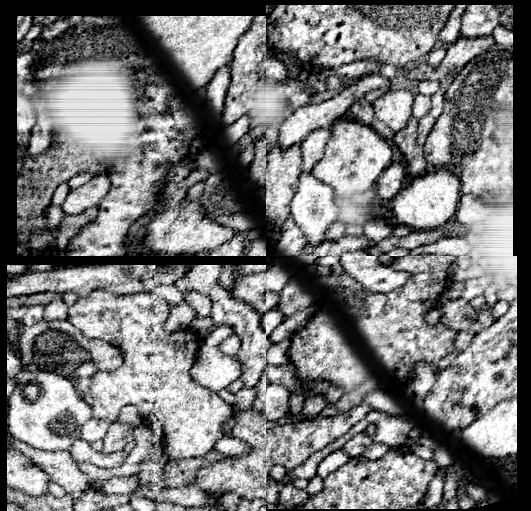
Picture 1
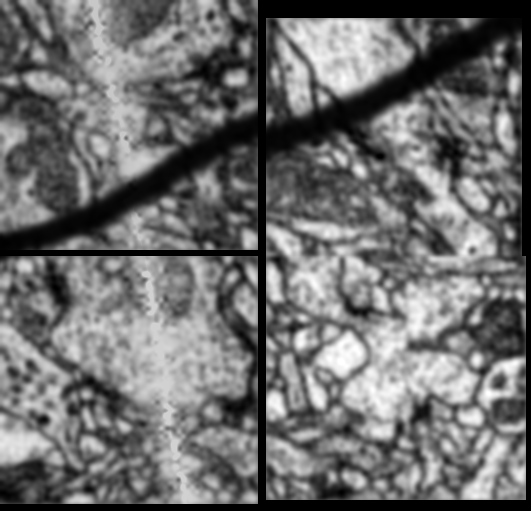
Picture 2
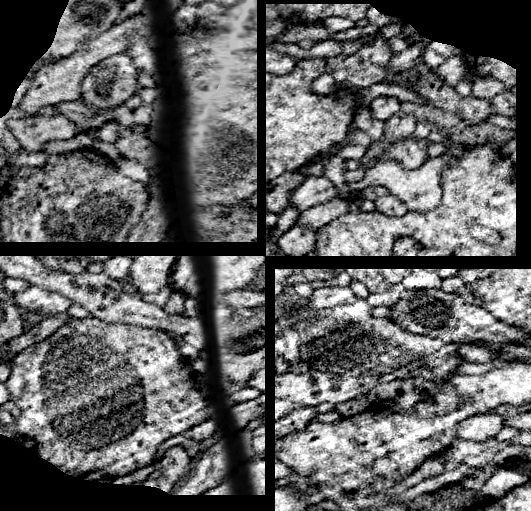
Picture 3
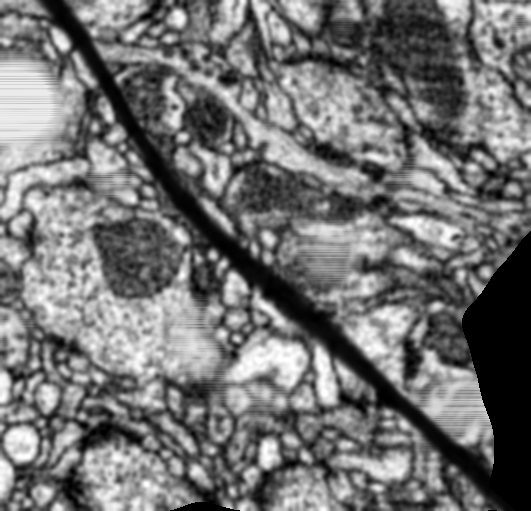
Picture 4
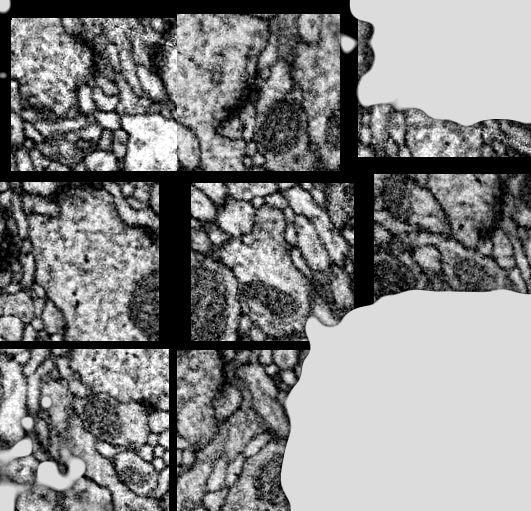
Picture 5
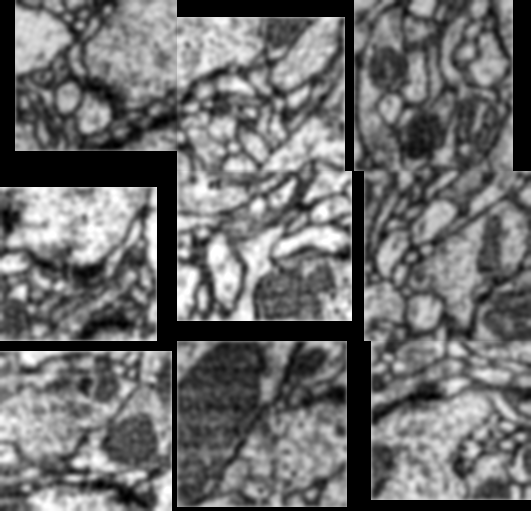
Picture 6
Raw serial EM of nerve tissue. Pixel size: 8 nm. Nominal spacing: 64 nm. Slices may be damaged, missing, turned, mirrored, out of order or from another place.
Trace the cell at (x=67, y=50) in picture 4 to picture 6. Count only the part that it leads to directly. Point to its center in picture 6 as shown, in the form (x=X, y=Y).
(x=331, y=238)

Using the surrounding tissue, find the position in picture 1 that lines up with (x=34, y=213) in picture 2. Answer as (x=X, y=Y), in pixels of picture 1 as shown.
(x=486, y=169)

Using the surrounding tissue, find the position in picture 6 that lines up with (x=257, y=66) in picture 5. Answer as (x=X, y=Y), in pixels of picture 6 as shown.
(x=74, y=485)

